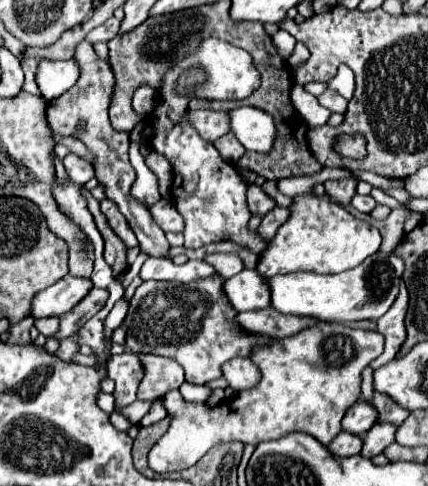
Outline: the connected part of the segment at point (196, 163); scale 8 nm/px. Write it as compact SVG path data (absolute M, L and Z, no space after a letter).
M164 81L160 91L160 103L166 107L166 119L152 119L156 135L150 139L154 151L166 155L174 169L172 197L176 201L178 213L184 217L184 247L198 249L214 241L230 239L238 245L246 245L254 253L262 253L264 241L258 241L256 231L248 231L246 223L250 213L246 209L246 185L238 171L218 155L214 145L204 141L192 125L188 125L184 113L188 111L184 97L174 97L174 85Z

